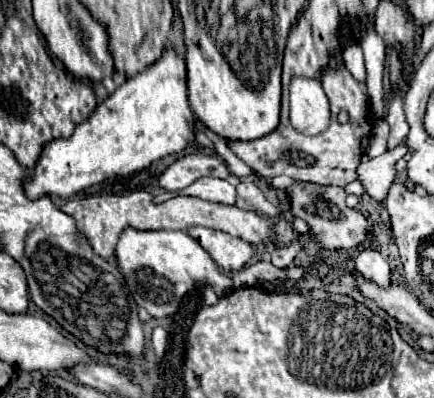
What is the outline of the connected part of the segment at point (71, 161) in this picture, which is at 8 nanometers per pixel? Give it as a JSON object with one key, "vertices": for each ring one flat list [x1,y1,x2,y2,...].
{"vertices":[[167,50,155,64,151,64,141,74,129,78,125,84,117,86,117,90,97,104,89,120,77,124,73,136,69,138,57,138,45,144,35,168,31,170,31,176,23,180,25,196,29,200,39,200,41,196,59,196,63,200,79,194,81,190,91,188,97,182,103,182,107,178,115,176,128,176,131,172,139,172,147,168,151,162,181,152,189,140,197,138,197,142,205,144,213,150,213,142,205,138,203,134,195,134,193,126,193,112,187,102,187,84,185,84,185,60,183,56,175,54,173,50]]}

